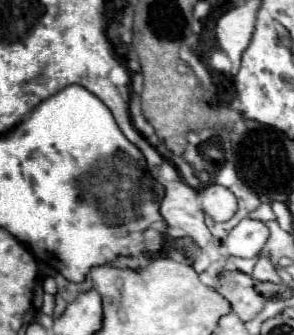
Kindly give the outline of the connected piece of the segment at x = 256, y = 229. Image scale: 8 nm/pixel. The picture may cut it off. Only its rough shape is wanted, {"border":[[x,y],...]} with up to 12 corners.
{"border":[[242,219],[226,237],[234,257],[256,257],[270,231],[258,219]]}

